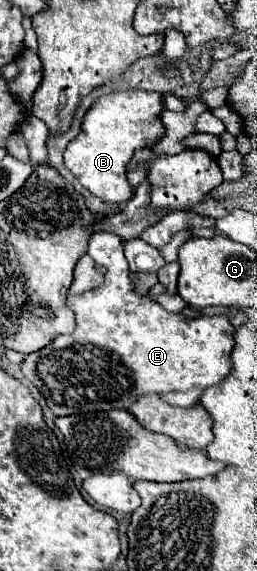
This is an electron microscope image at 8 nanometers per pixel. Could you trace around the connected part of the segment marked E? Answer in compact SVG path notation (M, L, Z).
M94 233L90 237L90 241L88 241L88 255L97 264L105 266L107 271L104 285L98 287L98 289L86 291L82 295L68 295L66 297L66 305L68 305L68 309L74 311L74 317L76 317L76 329L74 329L74 333L70 333L70 335L58 335L50 345L42 347L40 351L34 351L34 353L26 355L24 361L22 361L22 375L40 389L42 397L46 399L48 407L52 409L52 413L56 417L60 417L60 415L74 415L74 413L92 413L92 411L112 411L112 409L124 409L124 411L128 411L138 401L138 397L142 393L158 393L160 399L166 401L172 407L186 407L188 409L188 407L198 405L200 403L200 395L204 393L204 389L210 387L210 385L220 383L232 371L230 353L234 349L234 327L230 325L228 317L206 317L206 315L202 315L202 317L196 317L196 319L186 319L180 313L168 313L158 303L150 301L148 297L138 295L134 291L134 287L130 285L130 279L128 279L128 262L126 257L124 257L124 239L118 237L118 235L114 235L114 233Z

